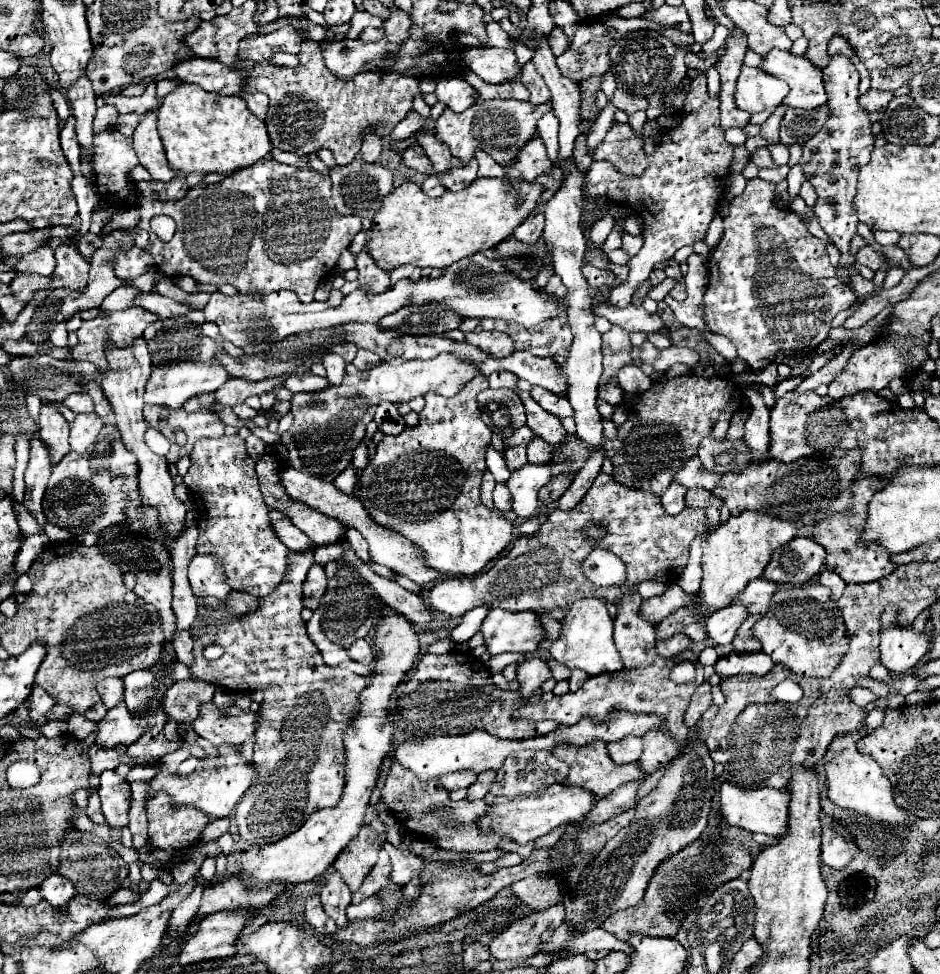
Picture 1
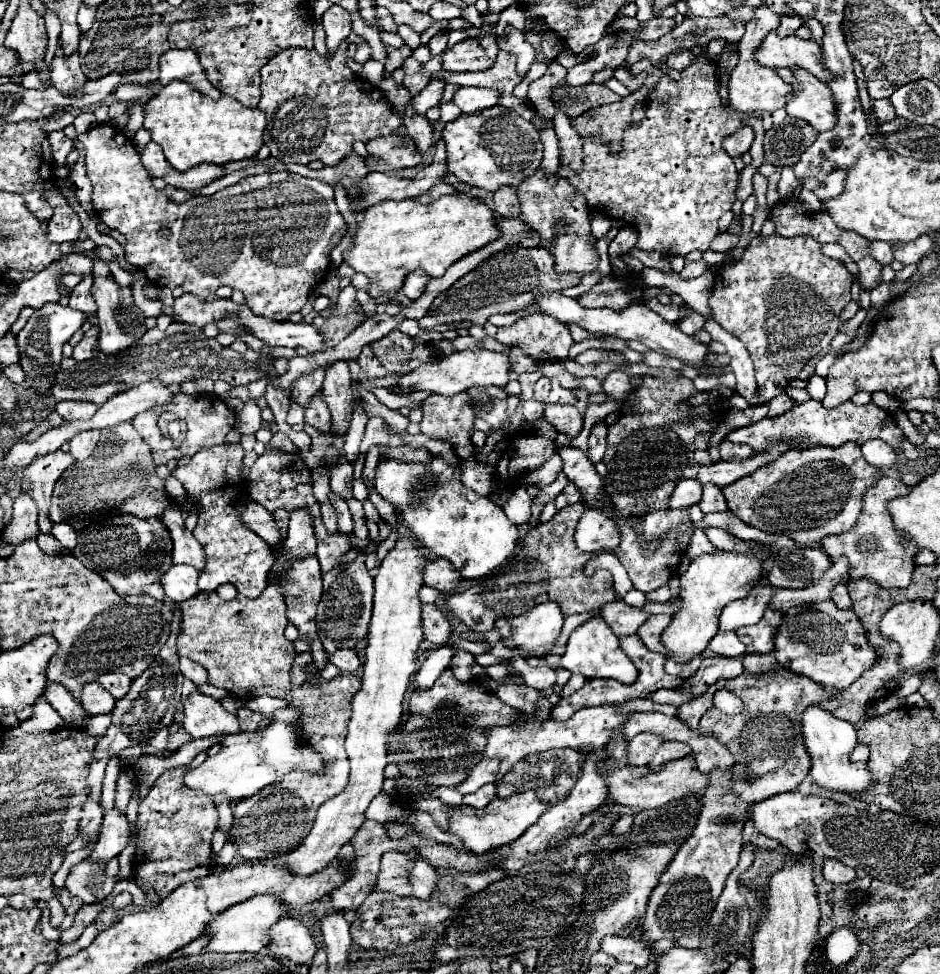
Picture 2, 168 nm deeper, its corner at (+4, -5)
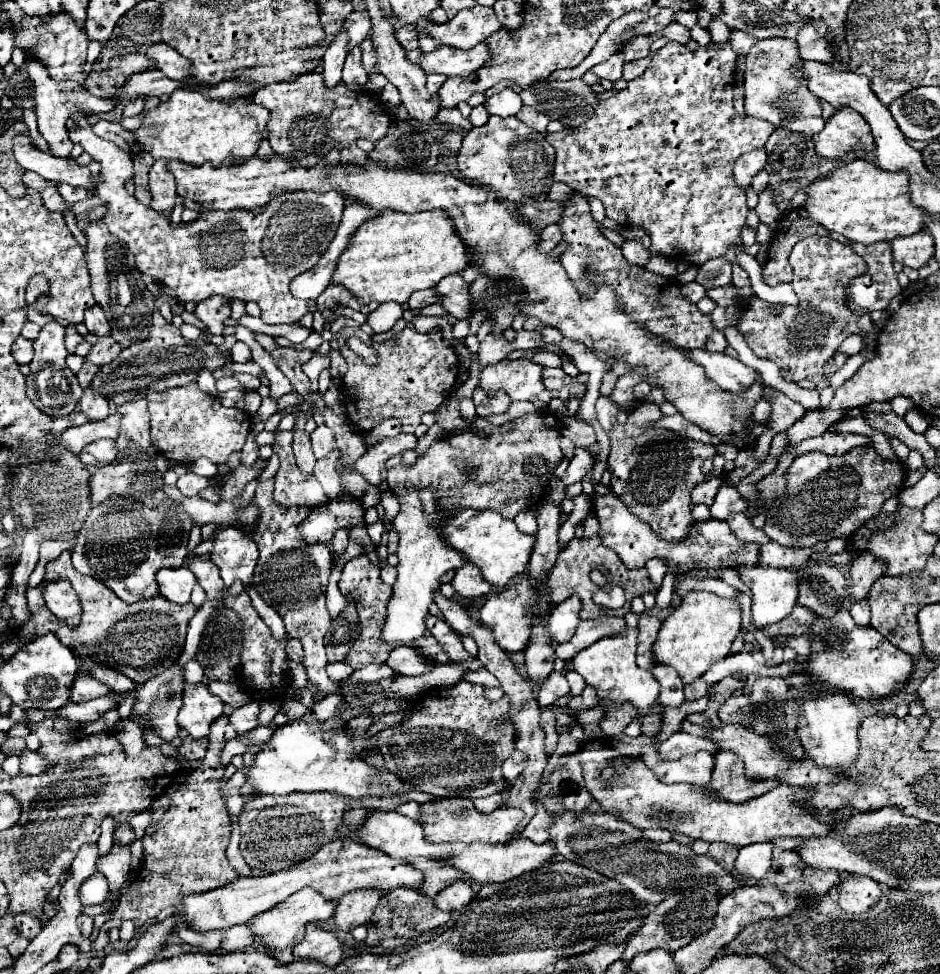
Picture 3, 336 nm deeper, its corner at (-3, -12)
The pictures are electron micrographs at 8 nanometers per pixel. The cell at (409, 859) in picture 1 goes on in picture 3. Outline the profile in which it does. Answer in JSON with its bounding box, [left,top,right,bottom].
[436,881,474,911]

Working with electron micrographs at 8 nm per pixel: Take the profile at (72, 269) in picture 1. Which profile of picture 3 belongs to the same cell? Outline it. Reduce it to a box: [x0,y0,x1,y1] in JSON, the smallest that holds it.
[84,305,110,337]

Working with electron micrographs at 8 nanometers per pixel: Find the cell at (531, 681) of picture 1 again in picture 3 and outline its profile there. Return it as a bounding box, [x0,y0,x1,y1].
[538,671,570,707]

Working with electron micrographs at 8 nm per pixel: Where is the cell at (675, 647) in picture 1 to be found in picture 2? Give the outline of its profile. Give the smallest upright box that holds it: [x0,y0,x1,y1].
[665,656,701,678]

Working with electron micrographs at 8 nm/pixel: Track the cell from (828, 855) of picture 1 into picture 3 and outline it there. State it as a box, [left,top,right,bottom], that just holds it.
[840,875,882,913]

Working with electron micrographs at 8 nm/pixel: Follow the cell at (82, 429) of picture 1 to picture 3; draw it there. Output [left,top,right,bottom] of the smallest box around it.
[86,439,118,463]

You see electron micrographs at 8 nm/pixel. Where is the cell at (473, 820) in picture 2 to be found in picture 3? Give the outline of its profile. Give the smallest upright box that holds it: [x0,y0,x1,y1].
[418,797,522,843]

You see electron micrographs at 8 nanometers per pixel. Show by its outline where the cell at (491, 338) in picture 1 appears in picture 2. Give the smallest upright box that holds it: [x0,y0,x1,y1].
[507,346,539,372]

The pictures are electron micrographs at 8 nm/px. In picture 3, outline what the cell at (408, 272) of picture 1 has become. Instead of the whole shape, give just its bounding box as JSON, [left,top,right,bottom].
[438,275,470,319]

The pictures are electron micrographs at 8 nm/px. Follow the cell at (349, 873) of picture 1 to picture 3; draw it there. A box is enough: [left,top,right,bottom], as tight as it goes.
[334,889,382,931]

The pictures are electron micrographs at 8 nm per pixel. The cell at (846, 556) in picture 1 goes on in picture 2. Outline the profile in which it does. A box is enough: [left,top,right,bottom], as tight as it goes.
[821,476,915,588]

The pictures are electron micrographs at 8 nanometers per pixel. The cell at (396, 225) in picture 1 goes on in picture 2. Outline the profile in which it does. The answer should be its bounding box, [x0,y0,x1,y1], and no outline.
[345,192,501,298]

